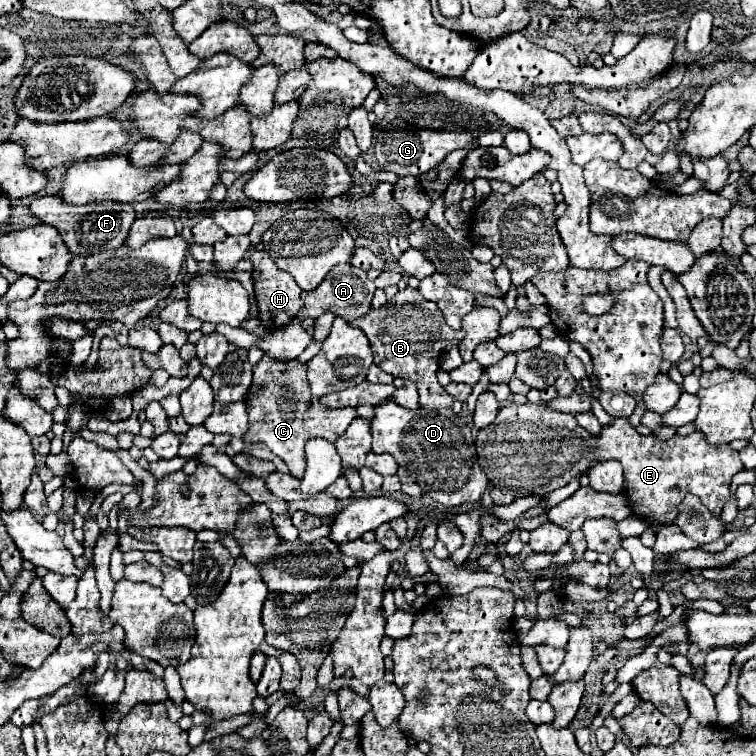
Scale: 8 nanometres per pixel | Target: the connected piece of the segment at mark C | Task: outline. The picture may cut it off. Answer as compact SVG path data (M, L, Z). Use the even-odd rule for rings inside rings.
M264 355L254 367L254 379L250 391L244 399L248 409L248 431L244 433L244 445L266 445L272 453L276 453L288 467L294 477L302 477L304 473L304 443L312 437L322 437L328 441L336 441L344 429L356 417L352 407L328 409L320 403L318 397L312 395L308 379L306 379L306 363L298 359L278 361L270 355Z

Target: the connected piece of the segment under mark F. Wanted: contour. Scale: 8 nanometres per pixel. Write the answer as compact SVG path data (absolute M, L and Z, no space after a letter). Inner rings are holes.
M60 195L36 197L30 203L30 213L36 215L42 223L54 225L64 237L64 243L68 245L68 249L72 249L72 253L76 255L94 255L94 253L124 245L130 225L136 219L136 213L130 203L100 201L94 205L70 205Z

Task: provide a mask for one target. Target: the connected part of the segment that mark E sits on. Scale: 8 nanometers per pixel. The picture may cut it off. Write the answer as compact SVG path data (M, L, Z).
M524 403L524 405L504 405L498 415L496 421L492 425L488 425L486 429L478 431L476 435L476 453L478 453L478 463L482 467L482 471L486 473L488 481L494 487L500 489L508 489L512 491L516 497L524 497L524 495L540 495L544 497L546 493L560 489L564 485L568 485L572 479L584 475L590 467L602 463L602 461L618 461L624 467L624 485L626 485L626 499L628 499L628 507L630 511L650 523L650 525L674 525L678 519L678 507L684 499L684 491L694 493L712 515L720 517L724 505L730 499L730 485L732 485L732 477L744 469L738 451L730 449L730 445L710 445L704 437L704 433L694 431L690 435L674 435L670 439L658 439L654 433L650 435L640 435L636 431L636 427L630 425L630 421L626 417L612 417L612 423L602 427L600 435L590 435L590 431L586 431L584 427L580 427L574 419L574 415L566 415L566 413L558 413L554 409L548 409L546 403Z

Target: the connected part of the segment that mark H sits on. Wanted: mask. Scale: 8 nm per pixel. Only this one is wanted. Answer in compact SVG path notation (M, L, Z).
M250 249L244 253L244 259L248 259L252 263L252 279L254 279L254 289L256 289L256 301L258 301L258 319L260 323L268 329L268 331L274 331L274 329L282 329L286 327L292 319L298 317L298 311L302 307L302 299L300 299L300 293L302 289L296 285L296 281L292 279L290 273L278 269L274 265L274 261L270 259L270 255L262 249Z

